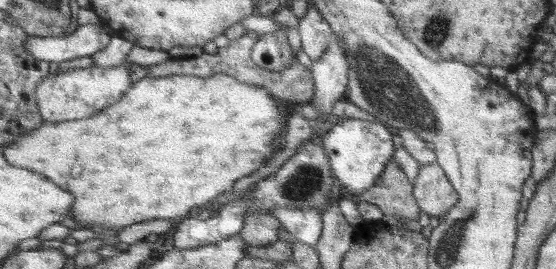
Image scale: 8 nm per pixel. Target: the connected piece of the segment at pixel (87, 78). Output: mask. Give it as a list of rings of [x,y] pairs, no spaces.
[[[124,64],[114,67],[102,68],[92,65],[90,68],[79,68],[64,71],[60,68],[58,73],[44,77],[42,84],[38,85],[37,94],[40,102],[40,112],[47,122],[66,122],[80,118],[90,118],[116,105],[124,95],[131,90],[132,80]]]

